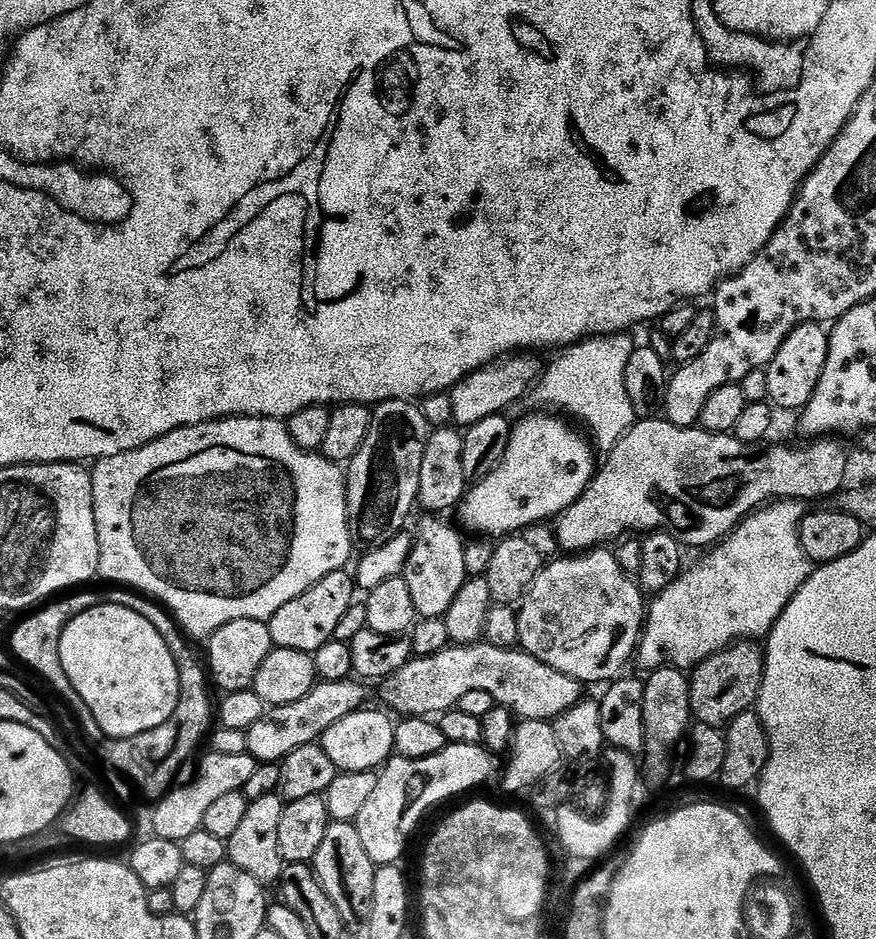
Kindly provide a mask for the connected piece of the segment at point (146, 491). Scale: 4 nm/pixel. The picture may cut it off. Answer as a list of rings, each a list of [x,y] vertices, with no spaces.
[[[225,416],[222,420],[207,420],[204,424],[195,424],[194,426],[186,426],[185,428],[174,430],[170,434],[166,434],[162,438],[158,438],[154,442],[150,442],[133,452],[95,461],[91,473],[94,522],[98,526],[98,542],[100,543],[99,575],[101,577],[105,576],[108,580],[113,580],[113,585],[127,586],[137,593],[147,594],[149,597],[155,598],[168,612],[174,614],[176,623],[192,638],[193,636],[201,636],[201,638],[213,636],[218,629],[230,622],[238,622],[239,620],[262,620],[267,622],[271,620],[274,614],[278,614],[278,610],[282,610],[282,606],[286,606],[286,602],[294,602],[294,598],[298,598],[306,590],[310,590],[318,582],[322,582],[322,578],[326,578],[326,574],[341,571],[347,565],[344,563],[352,556],[354,541],[352,539],[352,531],[348,525],[348,482],[345,469],[332,460],[327,460],[320,452],[307,452],[298,447],[294,442],[294,438],[290,438],[288,425],[283,420],[271,420],[268,416]]]

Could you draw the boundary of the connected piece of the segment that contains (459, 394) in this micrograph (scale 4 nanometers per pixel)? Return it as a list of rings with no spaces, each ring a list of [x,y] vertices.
[[[513,354],[501,359],[486,368],[478,369],[474,374],[461,380],[450,395],[453,402],[453,421],[461,429],[474,426],[474,422],[482,422],[482,418],[499,416],[507,413],[511,404],[523,401],[528,393],[535,389],[541,375],[542,363],[536,354]]]

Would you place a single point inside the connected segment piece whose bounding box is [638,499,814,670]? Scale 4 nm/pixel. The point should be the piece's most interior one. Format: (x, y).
(737, 593)

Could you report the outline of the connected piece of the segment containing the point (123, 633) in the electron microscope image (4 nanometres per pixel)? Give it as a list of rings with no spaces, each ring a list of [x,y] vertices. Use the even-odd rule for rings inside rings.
[[[101,602],[96,608],[90,608],[69,620],[62,630],[61,660],[72,687],[90,706],[105,737],[113,741],[125,740],[162,726],[162,722],[174,714],[180,701],[179,667],[175,664],[174,654],[158,630],[146,618],[126,606]]]

